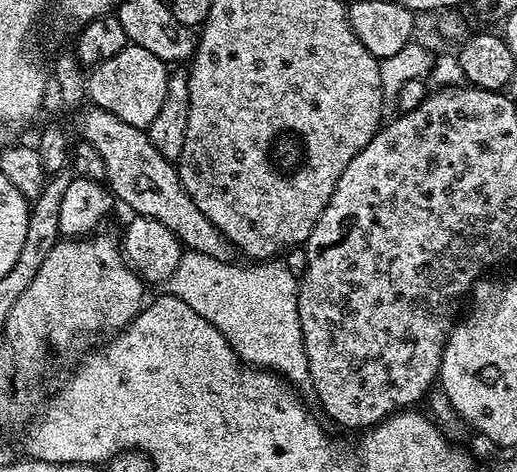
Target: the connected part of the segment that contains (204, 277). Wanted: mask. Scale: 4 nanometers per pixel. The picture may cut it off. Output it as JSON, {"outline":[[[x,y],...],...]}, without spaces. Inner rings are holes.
{"outline":[[[198,251],[182,252],[175,272],[165,284],[166,292],[194,309],[209,324],[215,325],[231,344],[242,362],[259,369],[271,370],[295,385],[303,384],[309,377],[306,349],[303,345],[302,327],[298,315],[298,278],[284,264],[273,261],[253,263],[241,267],[239,263],[218,261]]]}

